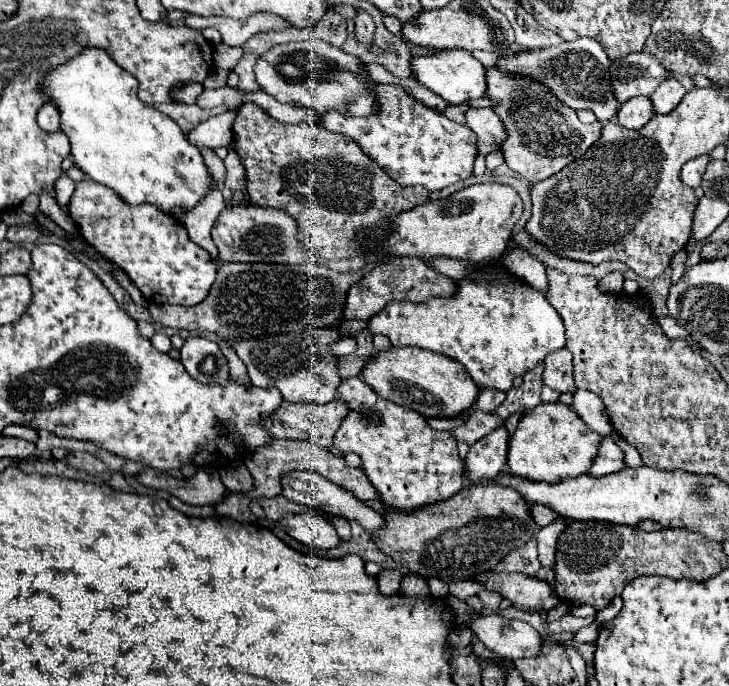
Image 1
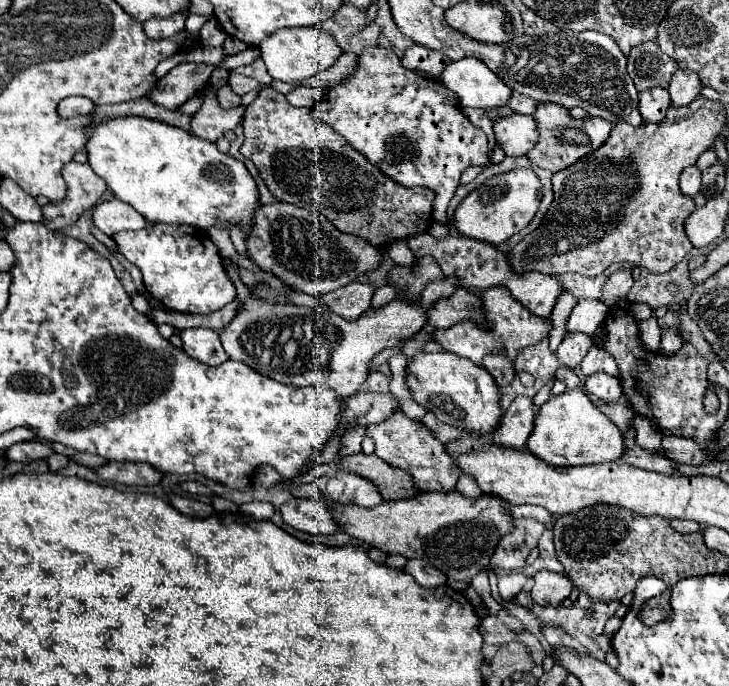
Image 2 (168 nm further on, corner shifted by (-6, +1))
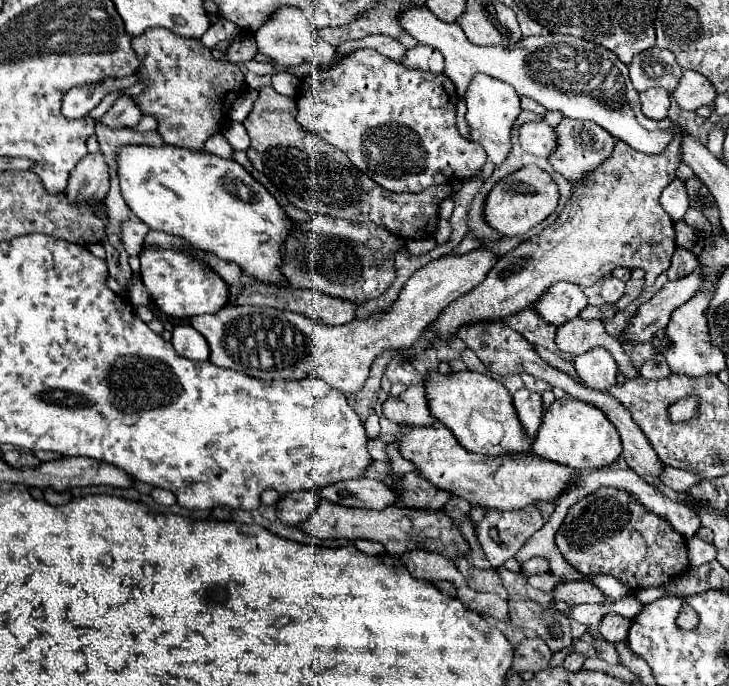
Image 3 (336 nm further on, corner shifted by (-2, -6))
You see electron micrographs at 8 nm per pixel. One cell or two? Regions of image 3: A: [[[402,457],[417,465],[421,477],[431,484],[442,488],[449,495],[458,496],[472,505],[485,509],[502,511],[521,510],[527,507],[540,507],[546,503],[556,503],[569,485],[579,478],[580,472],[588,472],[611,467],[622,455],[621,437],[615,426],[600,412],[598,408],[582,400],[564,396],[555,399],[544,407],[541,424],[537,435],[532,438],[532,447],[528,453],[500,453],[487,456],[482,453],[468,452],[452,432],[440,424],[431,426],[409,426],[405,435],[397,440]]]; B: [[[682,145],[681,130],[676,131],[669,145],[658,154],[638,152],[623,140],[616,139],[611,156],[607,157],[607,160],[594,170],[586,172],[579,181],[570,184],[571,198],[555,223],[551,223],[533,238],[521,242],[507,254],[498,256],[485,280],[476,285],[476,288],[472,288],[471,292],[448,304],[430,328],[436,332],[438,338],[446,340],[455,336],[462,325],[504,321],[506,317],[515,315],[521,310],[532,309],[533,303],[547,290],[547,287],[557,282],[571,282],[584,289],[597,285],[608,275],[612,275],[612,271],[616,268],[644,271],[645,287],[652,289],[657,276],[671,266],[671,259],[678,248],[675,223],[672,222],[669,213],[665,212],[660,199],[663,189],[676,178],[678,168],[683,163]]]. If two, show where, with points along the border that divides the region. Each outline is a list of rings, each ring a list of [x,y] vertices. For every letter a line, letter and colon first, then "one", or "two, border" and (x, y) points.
A: two, border (529, 451), (550, 461), (572, 467), (579, 472)
B: one

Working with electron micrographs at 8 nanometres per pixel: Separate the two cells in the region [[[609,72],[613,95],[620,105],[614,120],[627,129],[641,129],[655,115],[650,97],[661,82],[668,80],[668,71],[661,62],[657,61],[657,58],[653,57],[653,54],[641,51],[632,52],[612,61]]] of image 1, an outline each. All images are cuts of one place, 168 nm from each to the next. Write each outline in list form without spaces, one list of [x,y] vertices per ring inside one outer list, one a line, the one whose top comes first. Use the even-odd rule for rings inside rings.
[[[646,51],[632,52],[612,61],[609,72],[613,95],[619,105],[636,96],[651,97],[669,76],[661,62]]]
[[[636,96],[620,104],[614,120],[627,129],[641,129],[655,115],[650,97]]]

